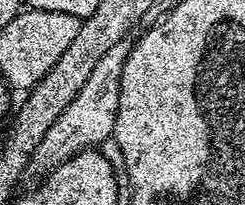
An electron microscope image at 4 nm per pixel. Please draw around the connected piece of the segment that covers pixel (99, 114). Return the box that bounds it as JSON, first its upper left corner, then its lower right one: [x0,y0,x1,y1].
[26,35,135,178]

